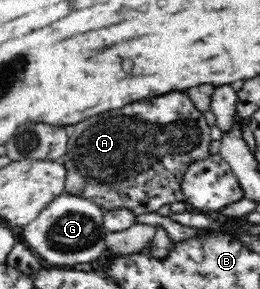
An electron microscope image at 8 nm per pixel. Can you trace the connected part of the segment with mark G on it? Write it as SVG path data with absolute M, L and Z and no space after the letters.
M64 192L54 199L38 217L18 231L21 242L48 267L73 266L92 262L107 250L105 237L109 231L103 224L103 209L92 199Z

